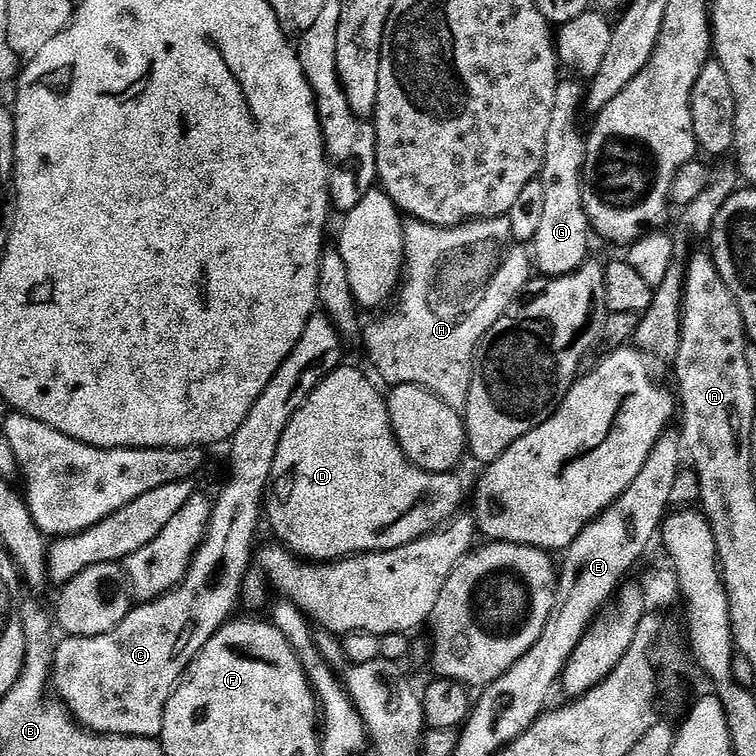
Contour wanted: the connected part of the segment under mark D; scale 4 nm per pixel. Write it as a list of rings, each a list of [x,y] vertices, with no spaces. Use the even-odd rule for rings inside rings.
[[[341,366],[335,368],[330,375],[320,383],[306,398],[306,402],[290,418],[286,430],[282,434],[282,442],[278,442],[278,454],[274,454],[274,470],[270,470],[266,499],[262,505],[266,513],[266,524],[272,527],[279,543],[289,552],[309,562],[331,562],[355,556],[361,552],[385,552],[394,550],[398,546],[414,543],[418,538],[436,531],[437,528],[448,523],[453,516],[461,511],[460,503],[464,500],[464,488],[456,474],[447,472],[427,472],[414,466],[406,458],[402,446],[396,441],[394,430],[390,426],[387,399],[359,372],[356,368]]]

